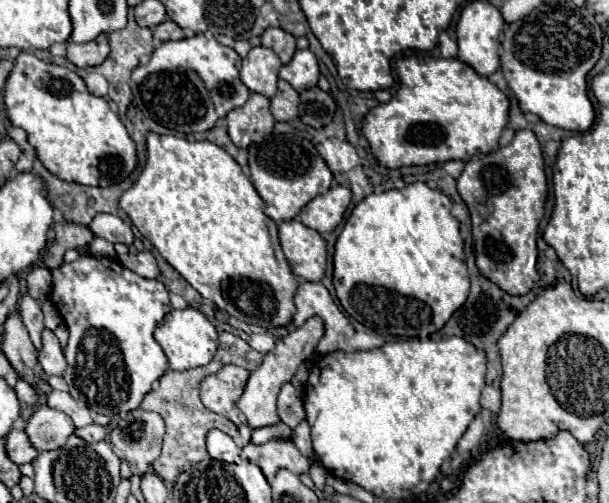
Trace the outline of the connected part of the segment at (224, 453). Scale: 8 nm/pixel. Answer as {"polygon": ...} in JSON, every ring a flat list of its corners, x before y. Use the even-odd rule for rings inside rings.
{"polygon":[[210,430,208,432,208,436,206,436,206,448,208,448,208,454,214,460,234,462,234,464,242,462,240,448,234,444,234,440,228,434,224,434,220,430]]}

